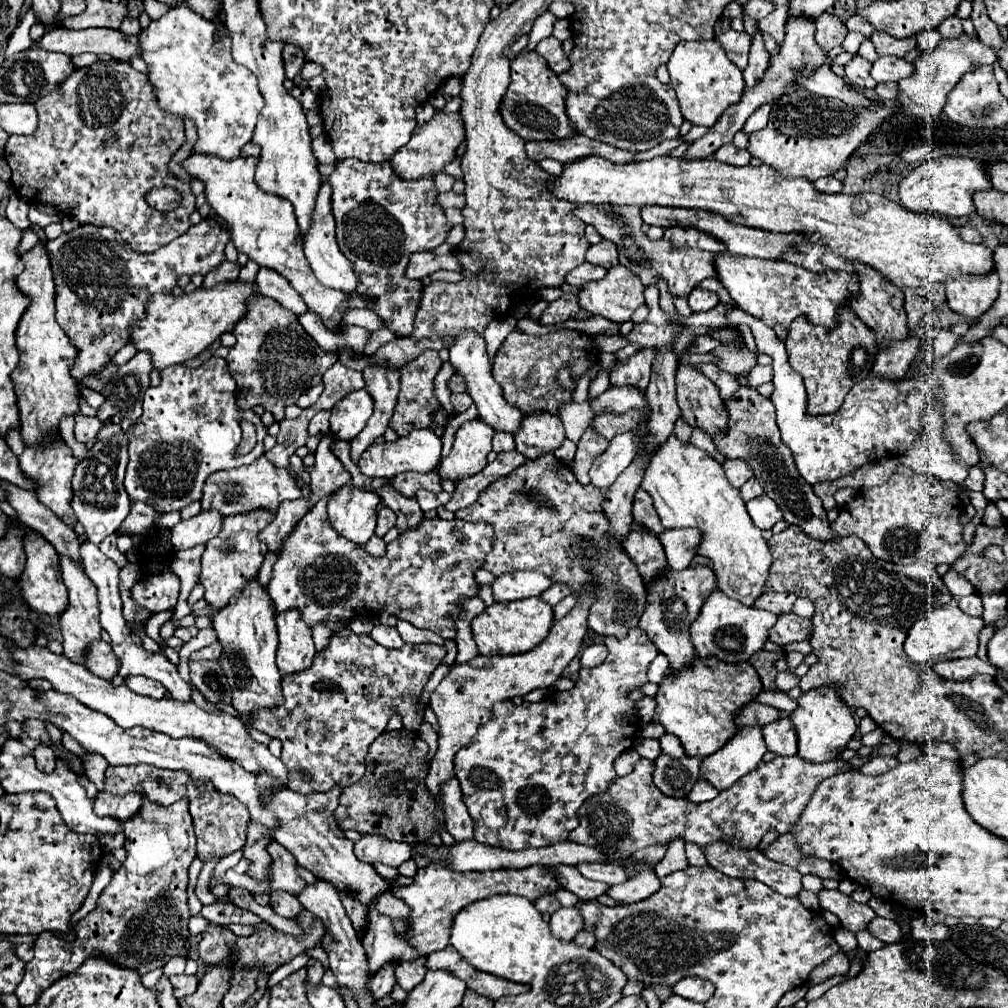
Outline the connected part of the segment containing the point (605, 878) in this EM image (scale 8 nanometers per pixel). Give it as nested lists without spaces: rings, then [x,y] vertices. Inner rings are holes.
[[[583,862],[581,866],[575,866],[585,878],[589,880],[597,880],[603,884],[621,884],[627,880],[625,870],[621,866],[605,866],[605,862]]]

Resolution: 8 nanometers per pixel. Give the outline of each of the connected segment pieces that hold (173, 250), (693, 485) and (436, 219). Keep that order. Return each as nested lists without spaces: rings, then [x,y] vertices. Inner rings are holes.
[[[215,218],[201,220],[153,254],[137,254],[113,228],[105,226],[79,226],[73,232],[49,240],[45,248],[55,278],[57,322],[77,348],[71,368],[73,378],[81,382],[83,376],[105,366],[127,344],[129,324],[143,316],[145,304],[155,292],[169,294],[183,274],[205,276],[225,262],[223,250],[229,240],[229,232]]]
[[[611,384],[603,394],[599,394],[597,398],[589,400],[591,410],[595,414],[625,414],[629,410],[639,410],[641,414],[645,414],[645,420],[631,430],[631,434],[637,438],[639,448],[637,448],[637,456],[645,456],[647,458],[647,466],[645,466],[645,474],[643,474],[643,482],[641,488],[647,490],[653,496],[657,514],[661,518],[661,524],[665,528],[699,528],[703,530],[705,538],[699,546],[699,554],[707,556],[713,560],[713,570],[717,574],[717,586],[733,600],[739,600],[741,604],[753,606],[755,598],[763,594],[763,584],[769,576],[769,566],[771,566],[771,552],[767,542],[761,536],[761,530],[757,530],[757,526],[753,526],[753,520],[749,518],[747,510],[745,510],[745,502],[739,496],[739,490],[733,488],[725,474],[721,464],[705,450],[693,446],[691,442],[681,442],[675,434],[671,434],[667,438],[667,442],[663,442],[659,446],[659,450],[647,452],[647,422],[649,422],[649,400],[645,398],[645,390],[641,388],[633,388],[633,386],[615,386]]]
[[[353,158],[337,162],[335,174],[337,184],[333,184],[335,200],[331,208],[337,222],[337,242],[357,274],[357,294],[373,298],[375,302],[369,308],[377,310],[385,326],[397,336],[407,336],[413,330],[413,318],[423,290],[417,280],[405,278],[409,256],[443,244],[451,230],[443,210],[435,204],[437,190],[433,178],[405,182],[393,174],[389,162],[373,164]],[[339,182],[347,182],[343,192],[337,190],[341,186]]]

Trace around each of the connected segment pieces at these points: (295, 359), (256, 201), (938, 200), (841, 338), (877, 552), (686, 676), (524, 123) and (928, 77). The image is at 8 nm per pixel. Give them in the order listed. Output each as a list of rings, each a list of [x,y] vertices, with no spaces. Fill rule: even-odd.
[[[261,294],[247,300],[247,312],[243,320],[235,324],[233,334],[237,342],[227,354],[227,364],[239,390],[235,404],[241,410],[261,404],[265,410],[273,412],[277,422],[283,420],[285,408],[295,404],[307,388],[321,384],[325,370],[339,358],[335,352],[321,350],[299,326],[293,312]]]
[[[191,154],[181,162],[181,168],[191,178],[205,184],[207,204],[223,222],[227,222],[235,248],[247,254],[249,260],[255,260],[259,266],[273,268],[275,272],[283,274],[291,282],[291,286],[301,294],[307,308],[311,312],[317,312],[323,318],[325,326],[335,330],[337,326],[341,326],[341,316],[347,310],[347,304],[343,302],[349,296],[339,290],[325,288],[323,284],[317,282],[303,254],[303,238],[293,214],[293,206],[289,206],[289,202],[281,198],[275,198],[273,194],[261,192],[261,188],[253,180],[255,166],[257,166],[257,158],[241,158],[241,156],[227,162],[215,156]]]
[[[937,158],[925,160],[921,166],[913,168],[901,182],[899,182],[899,202],[911,212],[931,212],[939,216],[967,216],[975,210],[973,206],[973,192],[975,190],[991,190],[991,182],[981,168],[983,160],[973,158]]]
[[[845,306],[841,314],[837,314],[837,326],[833,326],[833,330],[823,330],[821,326],[813,326],[811,322],[805,322],[805,318],[795,318],[789,326],[789,336],[785,340],[785,346],[789,354],[789,364],[793,366],[795,372],[803,376],[809,394],[807,396],[809,414],[837,412],[851,386],[867,378],[877,356],[877,338],[873,330],[869,330],[869,326],[865,326],[865,322],[861,322],[849,306]],[[857,348],[863,348],[867,352],[863,366],[851,362],[853,350]]]
[[[899,466],[889,482],[861,490],[851,504],[843,506],[839,518],[831,524],[831,530],[837,536],[859,536],[873,556],[893,564],[913,564],[917,560],[953,564],[969,550],[959,522],[961,504],[959,494],[943,488],[939,478]]]
[[[695,658],[689,666],[683,666],[677,672],[667,670],[655,696],[655,716],[663,724],[665,732],[671,732],[681,740],[687,756],[703,758],[717,752],[735,736],[737,726],[733,724],[733,714],[739,712],[743,704],[751,702],[759,690],[761,680],[751,662],[727,664],[713,658],[711,668],[703,658]]]
[[[523,50],[511,60],[511,84],[501,100],[499,112],[503,122],[523,140],[557,140],[573,136],[565,116],[565,86],[535,50]]]
[[[963,32],[957,38],[943,38],[939,42],[939,46],[933,52],[925,52],[923,58],[917,58],[915,70],[911,76],[903,78],[899,82],[899,104],[903,108],[903,112],[917,116],[917,118],[925,118],[925,116],[937,116],[947,100],[947,94],[953,90],[953,86],[957,86],[957,82],[961,82],[961,78],[973,70],[973,66],[977,66],[977,62],[981,62],[981,66],[991,66],[997,58],[997,52],[991,46],[985,46],[979,38],[969,36],[967,32]]]

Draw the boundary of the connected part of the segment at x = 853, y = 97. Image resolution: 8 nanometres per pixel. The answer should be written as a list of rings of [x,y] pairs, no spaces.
[[[819,66],[817,70],[813,70],[811,76],[807,76],[807,78],[799,76],[795,84],[813,94],[819,94],[819,96],[839,98],[851,106],[865,106],[865,108],[871,106],[871,102],[863,94],[859,94],[855,90],[855,86],[851,86],[849,82],[845,82],[843,78],[833,74],[831,66]]]

